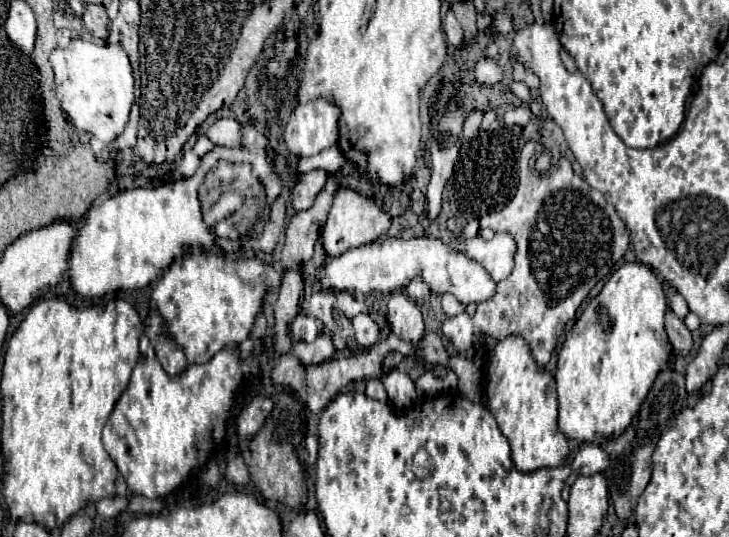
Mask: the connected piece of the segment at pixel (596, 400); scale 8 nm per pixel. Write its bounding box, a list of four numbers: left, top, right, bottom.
[558,262,672,442]

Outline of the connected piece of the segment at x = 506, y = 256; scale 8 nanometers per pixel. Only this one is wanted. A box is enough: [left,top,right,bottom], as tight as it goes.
[466,232,516,282]

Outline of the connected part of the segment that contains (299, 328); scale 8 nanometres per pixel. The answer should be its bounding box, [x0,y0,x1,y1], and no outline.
[290,314,320,342]

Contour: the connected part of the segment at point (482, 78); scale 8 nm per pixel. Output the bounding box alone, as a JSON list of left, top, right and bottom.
[474,58,502,84]

